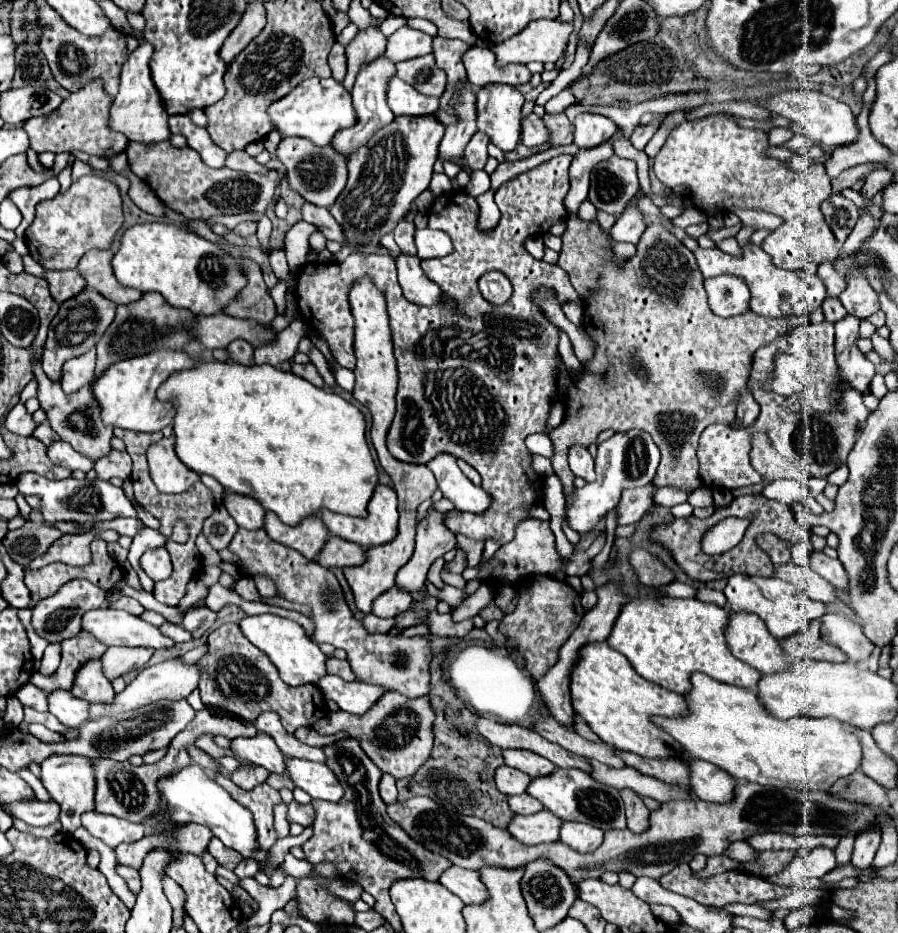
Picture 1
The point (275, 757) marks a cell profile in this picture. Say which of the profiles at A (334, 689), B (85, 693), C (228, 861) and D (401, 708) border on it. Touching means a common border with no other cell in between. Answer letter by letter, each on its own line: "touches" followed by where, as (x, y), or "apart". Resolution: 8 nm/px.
A: apart
B: apart
C: apart
D: apart

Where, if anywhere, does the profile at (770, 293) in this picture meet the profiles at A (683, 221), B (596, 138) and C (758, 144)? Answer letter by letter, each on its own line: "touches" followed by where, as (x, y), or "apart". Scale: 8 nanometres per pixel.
A: apart
B: apart
C: touches (776, 265)

